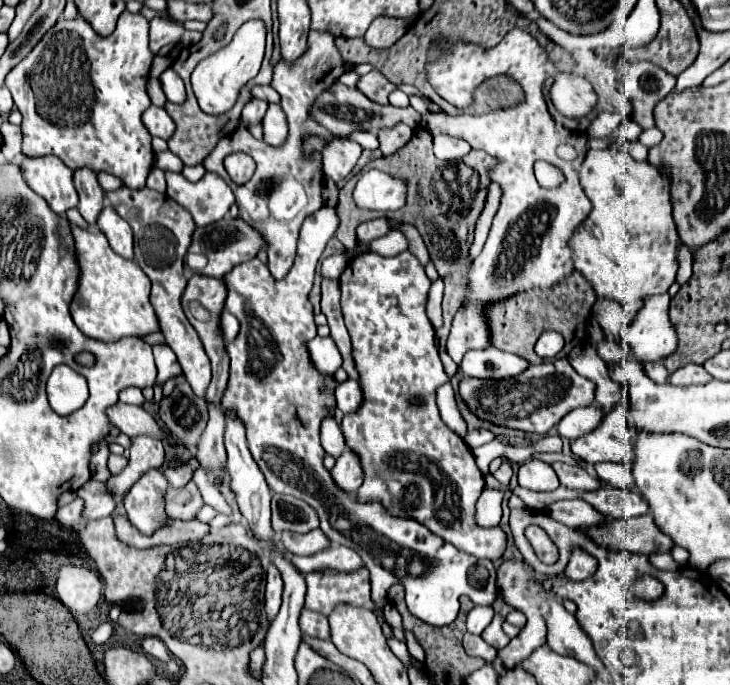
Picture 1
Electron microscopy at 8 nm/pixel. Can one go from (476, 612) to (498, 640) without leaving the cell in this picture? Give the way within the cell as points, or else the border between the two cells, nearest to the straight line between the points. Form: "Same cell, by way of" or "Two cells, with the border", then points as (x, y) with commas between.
Two cells, with the border (481, 636), (481, 633), (483, 633), (483, 631), (487, 628), (487, 625), (489, 625), (489, 623), (491, 623), (491, 621), (493, 620), (494, 614)

